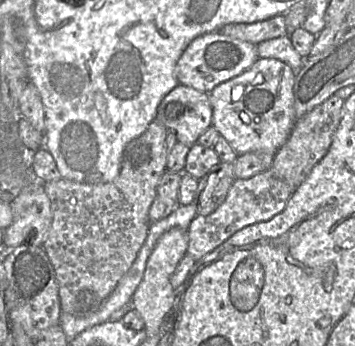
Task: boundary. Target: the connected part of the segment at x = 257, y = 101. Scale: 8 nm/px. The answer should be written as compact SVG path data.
M259 58L240 75L209 92L212 126L238 155L248 152L276 154L296 122L294 83L296 71L276 58Z

